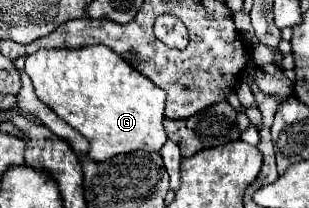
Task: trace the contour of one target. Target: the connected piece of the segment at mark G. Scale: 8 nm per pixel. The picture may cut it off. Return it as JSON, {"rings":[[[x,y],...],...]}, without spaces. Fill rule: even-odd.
{"rings":[[[85,45],[81,49],[49,49],[35,51],[25,57],[25,73],[29,73],[37,97],[51,107],[63,121],[67,121],[73,129],[83,133],[89,143],[89,157],[93,161],[107,161],[109,157],[131,153],[137,149],[143,151],[161,151],[167,141],[167,133],[163,129],[163,107],[165,107],[165,91],[135,71],[129,63],[125,63],[113,49],[105,45]]]}

